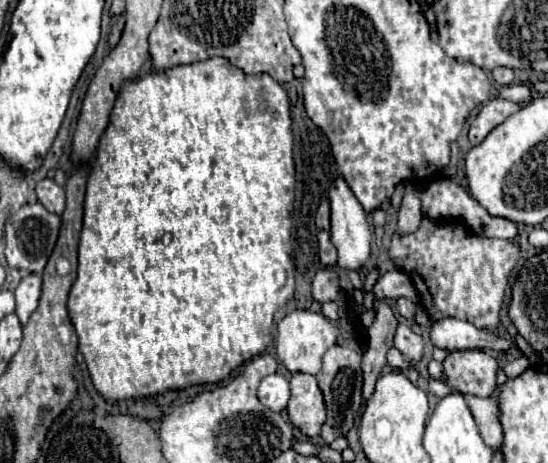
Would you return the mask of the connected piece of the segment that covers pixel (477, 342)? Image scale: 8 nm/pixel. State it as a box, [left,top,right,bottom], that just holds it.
[431,318,515,352]

